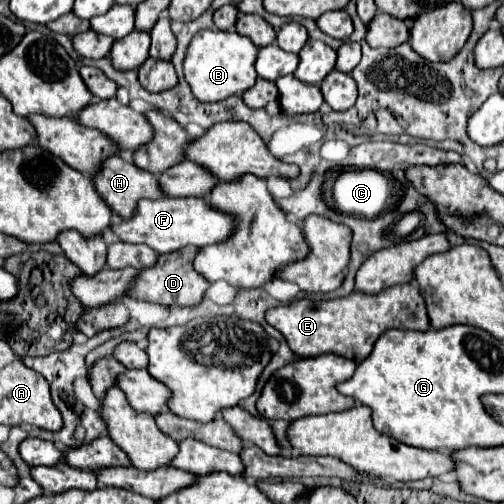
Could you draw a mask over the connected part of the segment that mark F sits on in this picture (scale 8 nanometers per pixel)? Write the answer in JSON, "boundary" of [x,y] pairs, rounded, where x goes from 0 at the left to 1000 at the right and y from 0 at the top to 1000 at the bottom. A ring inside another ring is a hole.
{"boundary":[[[325,389],[317,397],[278,397],[274,417],[266,433],[238,437],[222,448],[222,460],[262,484],[294,484],[313,504],[345,500],[365,488],[413,488],[413,484],[437,484],[452,476],[460,456],[468,452],[464,429],[440,425],[429,413],[421,413],[405,393],[337,393]]]}

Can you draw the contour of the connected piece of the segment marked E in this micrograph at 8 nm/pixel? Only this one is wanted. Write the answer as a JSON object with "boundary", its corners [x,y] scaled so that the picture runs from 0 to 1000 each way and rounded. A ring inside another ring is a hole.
{"boundary":[[[794,563],[766,571],[750,583],[698,579],[667,595],[583,595],[579,603],[536,611],[528,619],[532,643],[556,655],[575,694],[599,710],[635,702],[671,702],[706,722],[726,714],[742,690],[742,679],[766,655],[849,655],[853,631],[845,623],[845,599],[825,563]],[[829,591],[829,599],[825,599]]]}

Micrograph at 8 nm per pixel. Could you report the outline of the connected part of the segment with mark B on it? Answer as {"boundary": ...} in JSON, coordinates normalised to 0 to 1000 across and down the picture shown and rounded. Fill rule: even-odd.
{"boundary":[[[401,60],[393,63],[365,115],[365,151],[377,167],[385,190],[397,202],[433,202],[464,187],[488,183],[512,159],[504,139],[512,95],[484,71],[472,71],[464,60]]]}

